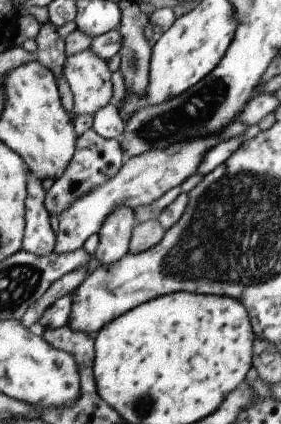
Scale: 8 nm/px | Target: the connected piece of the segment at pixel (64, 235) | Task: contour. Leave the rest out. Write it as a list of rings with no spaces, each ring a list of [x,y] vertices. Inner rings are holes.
[[[220,132],[206,134],[185,142],[173,143],[168,147],[128,158],[112,179],[104,182],[101,186],[92,188],[86,195],[79,197],[58,215],[58,232],[55,234],[53,252],[67,254],[82,248],[82,243],[92,233],[97,233],[104,218],[115,207],[128,206],[134,209],[140,205],[148,205],[166,193],[168,189],[180,185],[188,176],[197,171],[203,155],[218,142],[222,142]]]

